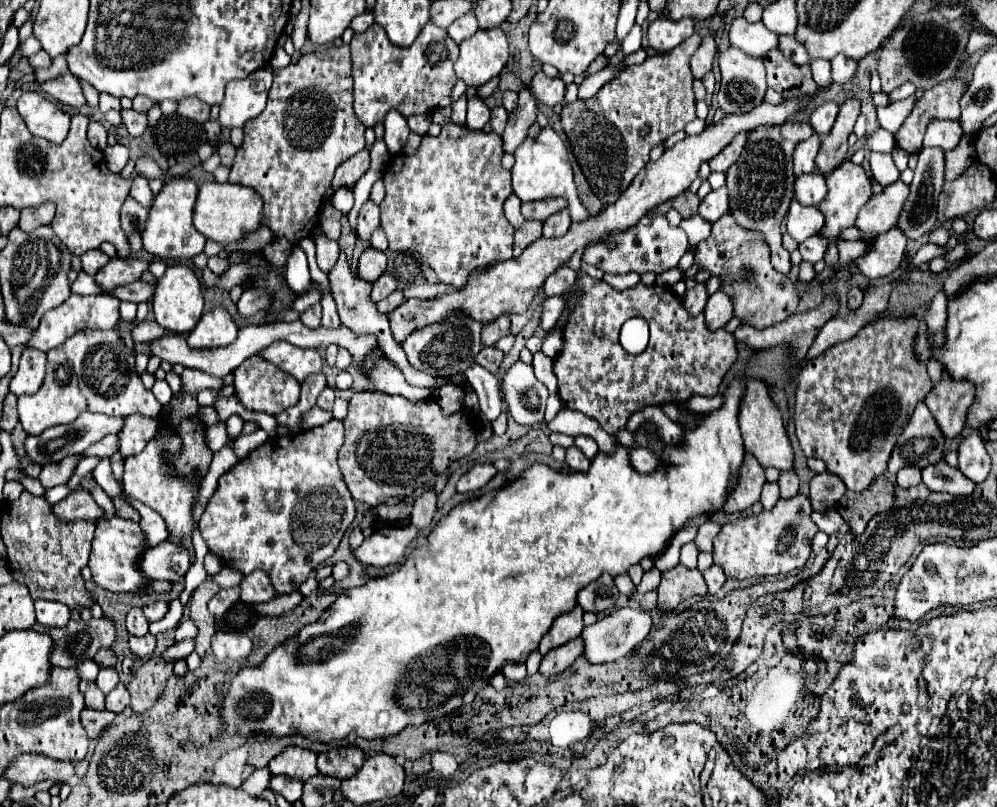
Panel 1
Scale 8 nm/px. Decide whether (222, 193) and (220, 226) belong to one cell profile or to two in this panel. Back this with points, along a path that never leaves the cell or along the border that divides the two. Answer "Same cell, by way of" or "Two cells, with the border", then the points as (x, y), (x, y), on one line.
Same cell, by way of (228, 211)

